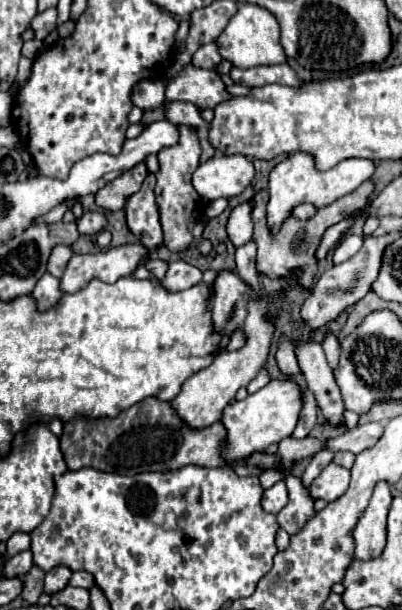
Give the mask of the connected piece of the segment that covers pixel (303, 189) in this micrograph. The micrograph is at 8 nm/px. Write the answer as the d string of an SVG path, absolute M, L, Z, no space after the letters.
M299 151L283 159L269 175L269 203L267 203L267 219L269 229L275 233L281 227L281 221L291 215L291 209L299 203L311 203L315 207L325 207L351 191L355 191L365 179L371 179L375 173L375 163L371 159L345 159L337 163L329 171L319 171L315 167L315 157L311 153Z

